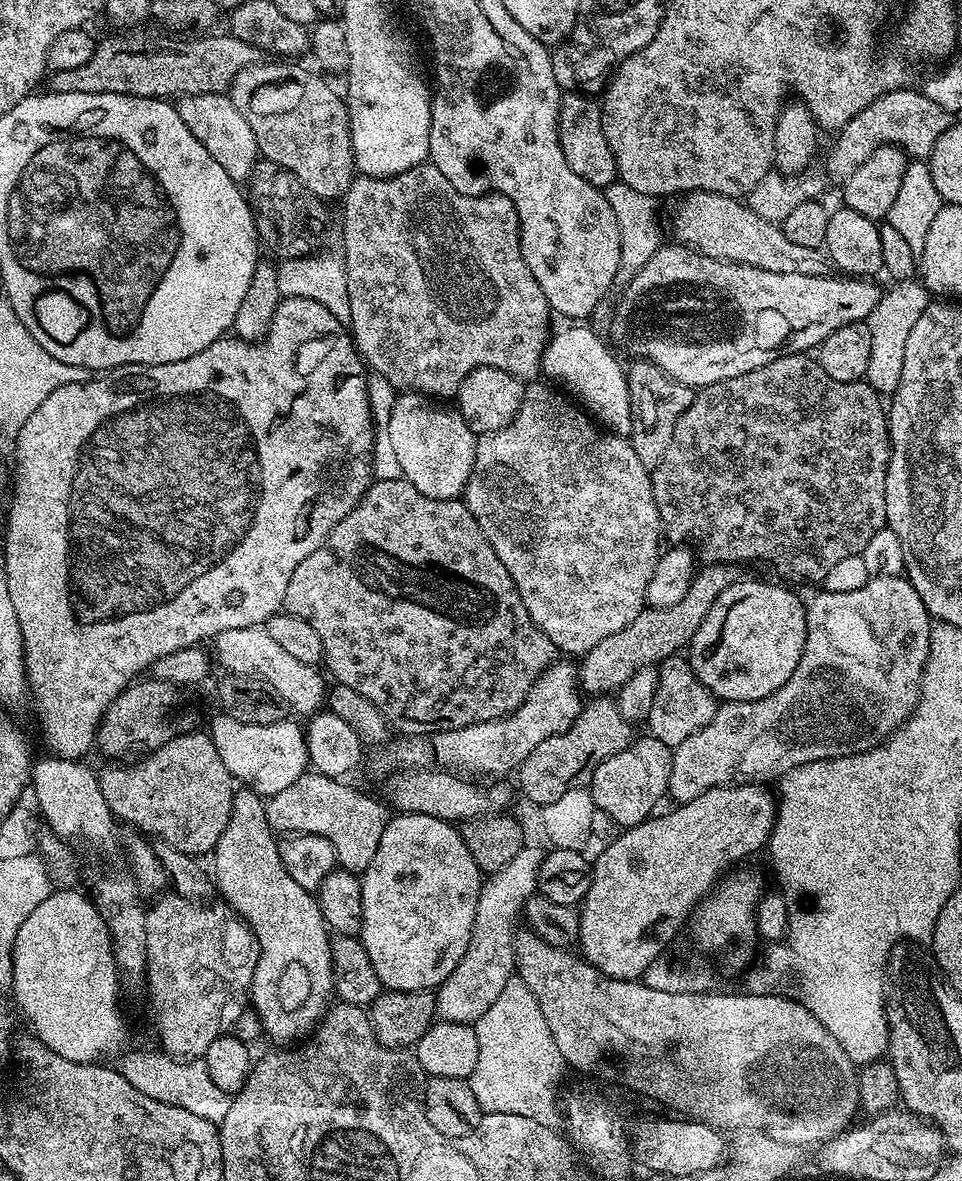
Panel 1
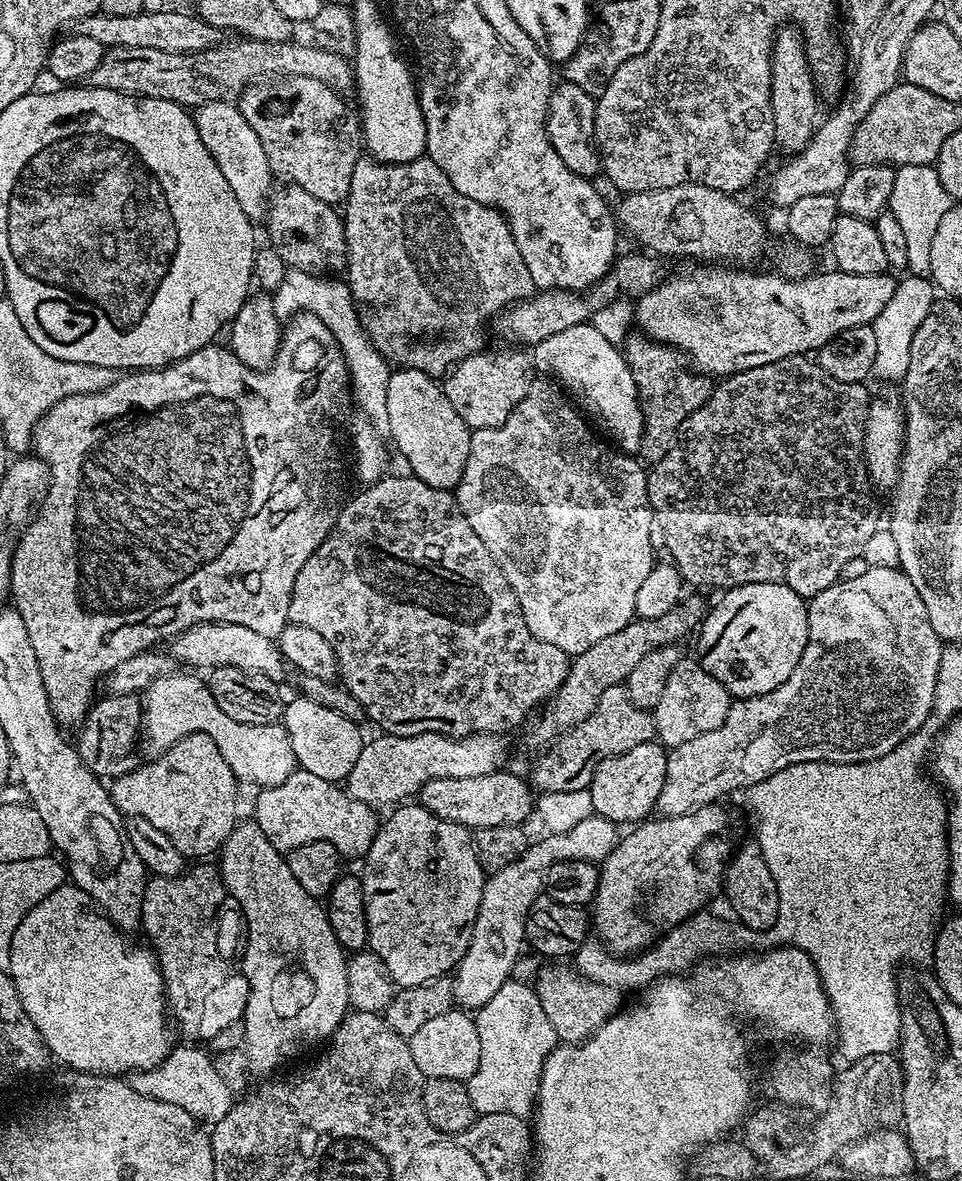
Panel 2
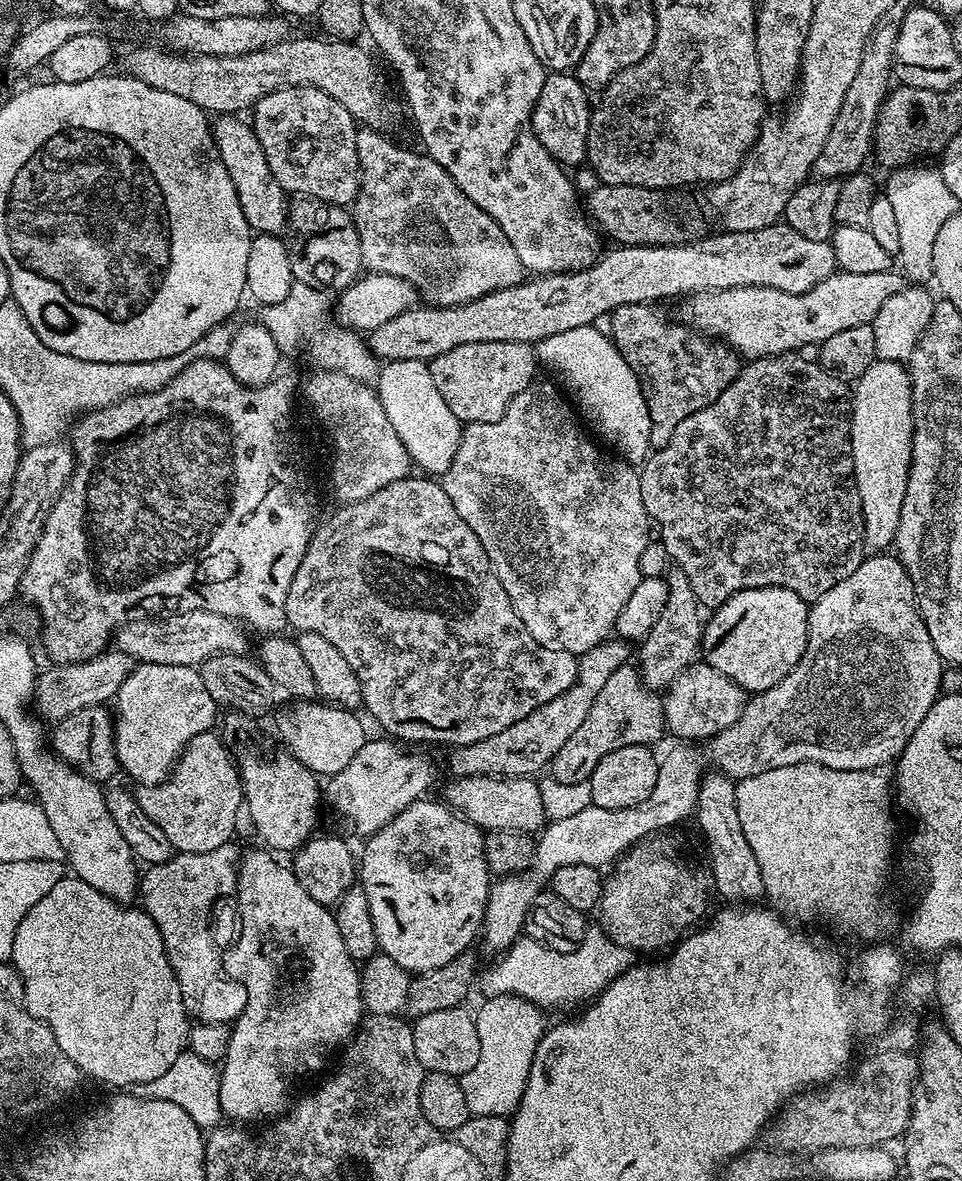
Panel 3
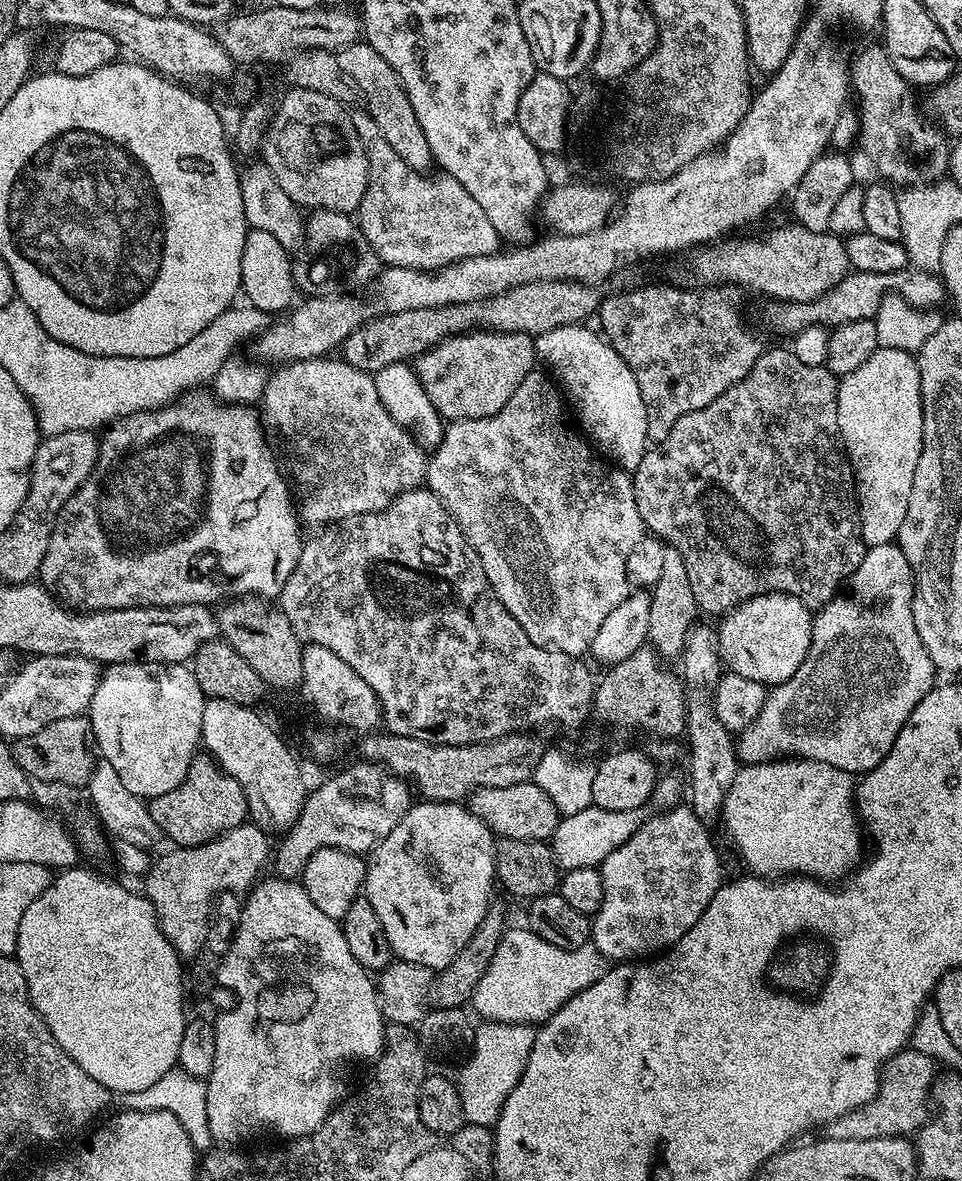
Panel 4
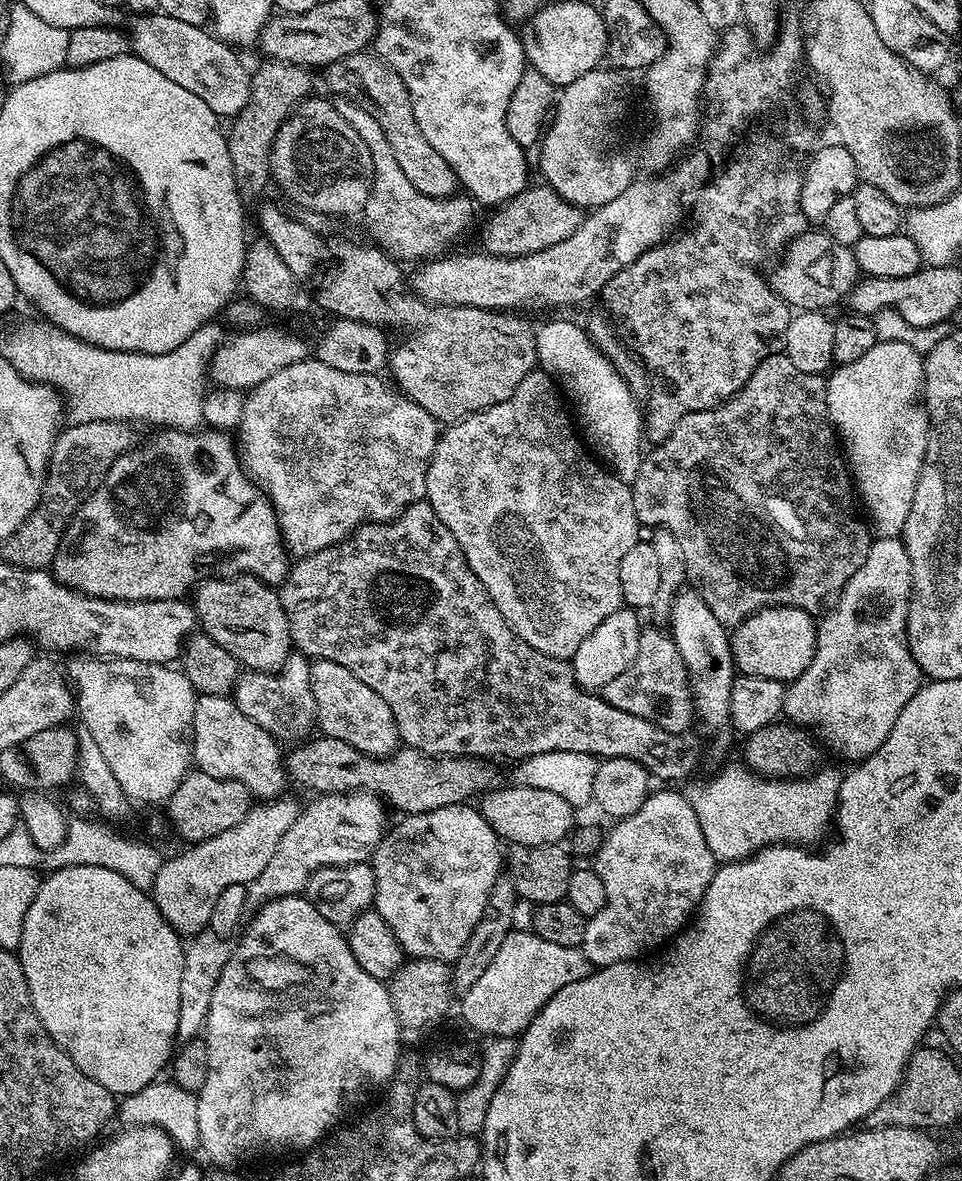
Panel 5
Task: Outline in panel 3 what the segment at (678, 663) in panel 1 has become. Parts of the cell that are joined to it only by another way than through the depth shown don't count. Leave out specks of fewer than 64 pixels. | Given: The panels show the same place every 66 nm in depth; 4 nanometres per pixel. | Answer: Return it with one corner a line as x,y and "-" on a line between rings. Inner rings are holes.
703,662
688,665
678,678
663,693
664,723
667,731
677,736
680,742
707,742
717,736
726,726
734,726
746,703
746,693
737,684
730,682
726,674
718,674
714,666

